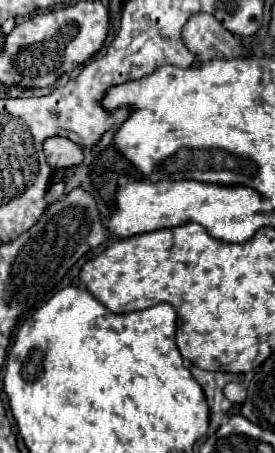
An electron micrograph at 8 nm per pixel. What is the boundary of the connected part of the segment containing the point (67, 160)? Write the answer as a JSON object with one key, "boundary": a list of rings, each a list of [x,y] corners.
{"boundary":[[[47,138],[43,142],[43,152],[47,156],[47,162],[53,170],[57,168],[69,168],[79,166],[83,162],[83,150],[69,138]]]}

